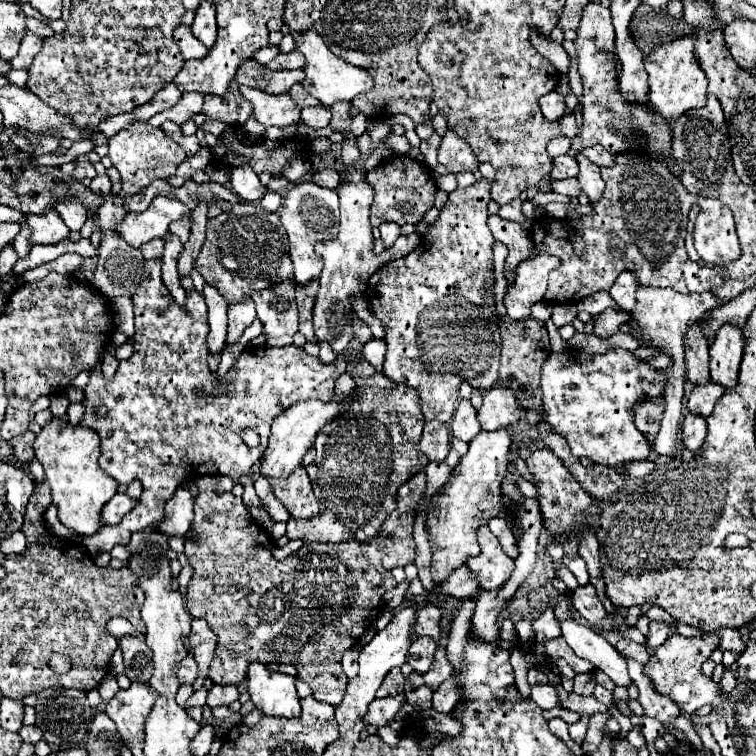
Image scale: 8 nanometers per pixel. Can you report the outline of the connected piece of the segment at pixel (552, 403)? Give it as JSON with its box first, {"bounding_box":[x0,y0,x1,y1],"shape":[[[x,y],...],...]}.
{"bounding_box":[541,349,667,467],"shape":[[[565,349],[561,353],[551,353],[541,371],[541,391],[543,391],[543,409],[545,421],[561,433],[575,457],[587,457],[593,463],[619,467],[633,461],[645,461],[653,447],[647,443],[647,435],[643,435],[633,423],[633,409],[647,399],[659,399],[667,389],[667,373],[663,369],[655,369],[643,359],[637,359],[627,349],[609,349],[607,353],[595,355],[585,353],[581,349]]]}

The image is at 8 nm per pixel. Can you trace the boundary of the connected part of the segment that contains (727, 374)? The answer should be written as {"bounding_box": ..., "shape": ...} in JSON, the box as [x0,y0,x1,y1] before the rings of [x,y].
{"bounding_box":[709,323,747,389],"shape":[[[725,323],[725,327],[719,329],[719,335],[709,349],[711,379],[715,383],[727,389],[737,385],[737,373],[739,373],[739,363],[743,357],[745,343],[747,337],[743,335],[743,327],[731,327],[731,323]]]}

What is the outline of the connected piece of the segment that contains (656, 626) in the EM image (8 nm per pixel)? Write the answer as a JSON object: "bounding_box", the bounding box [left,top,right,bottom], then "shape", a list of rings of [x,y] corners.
{"bounding_box":[647,621,673,649],"shape":[[[651,621],[649,623],[649,635],[647,635],[647,647],[649,649],[659,647],[671,633],[673,633],[673,625],[661,623],[661,621]]]}

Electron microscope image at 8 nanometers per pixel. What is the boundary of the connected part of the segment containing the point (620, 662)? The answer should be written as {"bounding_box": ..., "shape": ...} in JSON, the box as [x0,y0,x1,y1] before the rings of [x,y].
{"bounding_box":[559,621,631,689],"shape":[[[563,621],[559,627],[563,639],[569,643],[575,655],[595,663],[595,667],[605,671],[615,685],[621,685],[625,689],[631,685],[623,655],[619,655],[619,651],[615,651],[615,647],[603,635],[595,633],[591,627],[581,625],[579,621]]]}

